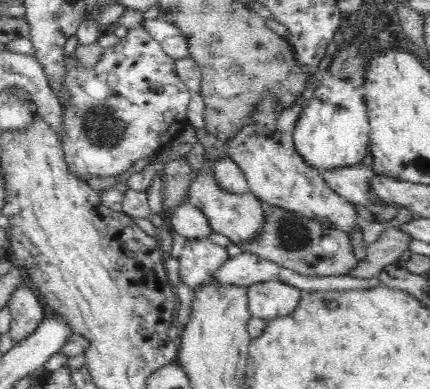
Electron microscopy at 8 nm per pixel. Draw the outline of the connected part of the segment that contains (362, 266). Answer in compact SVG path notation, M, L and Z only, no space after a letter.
M395 228L385 229L377 240L366 248L363 258L360 258L344 276L357 280L379 278L379 274L390 264L398 262L402 255L408 254L408 240L406 234Z

